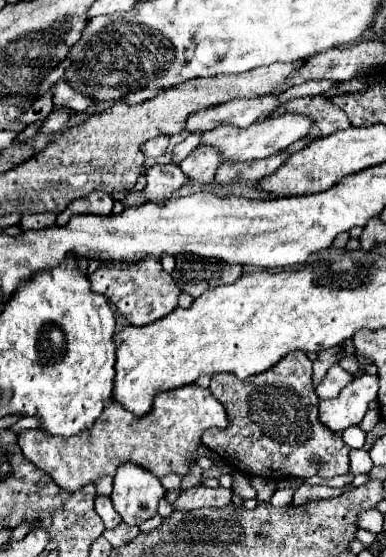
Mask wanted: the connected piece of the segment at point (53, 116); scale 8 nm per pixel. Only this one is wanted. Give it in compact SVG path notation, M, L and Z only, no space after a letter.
M55 107L55 109L49 113L49 117L45 119L41 131L43 131L43 133L55 133L55 131L59 131L59 129L67 123L69 111L71 111L69 107Z

